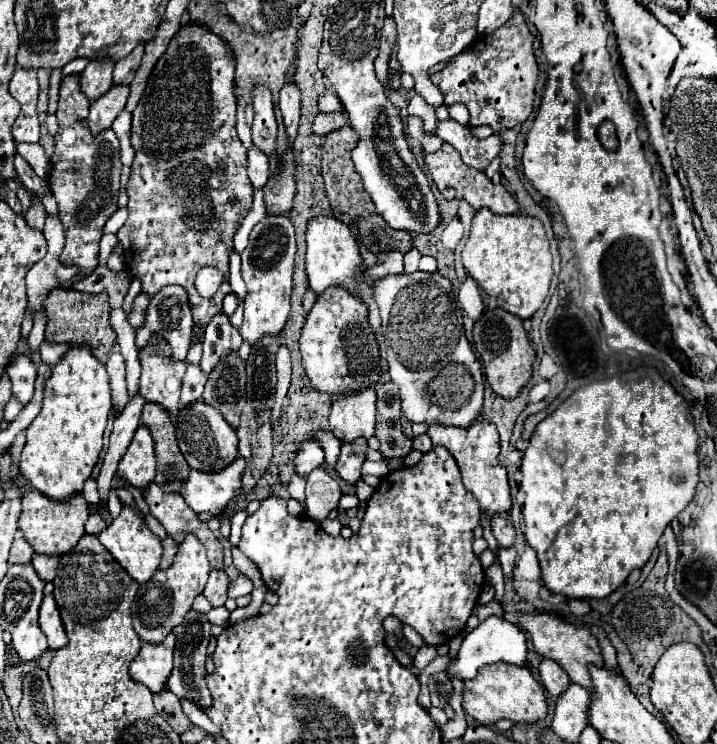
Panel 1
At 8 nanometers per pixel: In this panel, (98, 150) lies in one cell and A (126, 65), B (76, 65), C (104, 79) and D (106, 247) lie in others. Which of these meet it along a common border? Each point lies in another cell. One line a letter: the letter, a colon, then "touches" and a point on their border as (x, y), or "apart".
A: apart
B: touches (70, 75)
C: touches (81, 90)
D: touches (98, 249)

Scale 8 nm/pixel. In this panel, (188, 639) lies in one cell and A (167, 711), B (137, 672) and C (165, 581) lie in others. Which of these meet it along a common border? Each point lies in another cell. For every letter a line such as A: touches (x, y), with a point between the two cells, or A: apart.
A: touches (174, 694)
B: touches (172, 659)
C: touches (182, 621)

